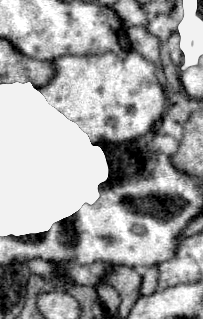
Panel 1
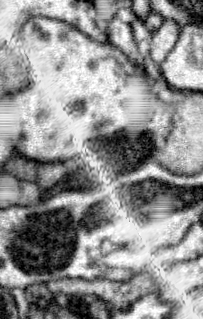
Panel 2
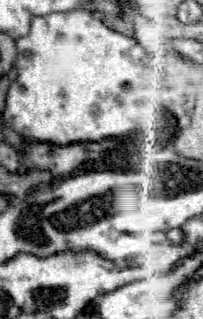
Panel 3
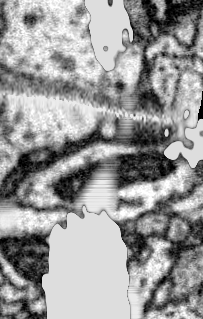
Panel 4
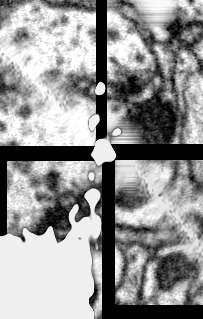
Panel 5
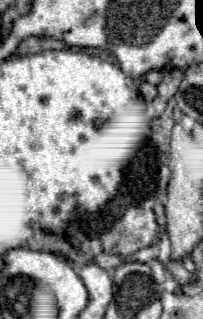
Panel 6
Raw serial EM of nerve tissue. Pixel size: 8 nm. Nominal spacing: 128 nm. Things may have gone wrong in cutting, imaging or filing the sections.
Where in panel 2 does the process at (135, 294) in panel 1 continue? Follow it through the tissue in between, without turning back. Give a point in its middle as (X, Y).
(119, 294)

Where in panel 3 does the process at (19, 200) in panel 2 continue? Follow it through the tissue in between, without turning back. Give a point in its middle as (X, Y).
(7, 156)

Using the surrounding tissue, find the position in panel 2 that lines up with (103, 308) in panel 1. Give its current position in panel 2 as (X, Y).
(100, 318)

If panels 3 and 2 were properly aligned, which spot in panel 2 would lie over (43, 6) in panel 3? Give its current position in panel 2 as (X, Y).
(20, 8)

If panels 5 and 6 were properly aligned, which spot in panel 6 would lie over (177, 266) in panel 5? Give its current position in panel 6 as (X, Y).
(144, 294)

